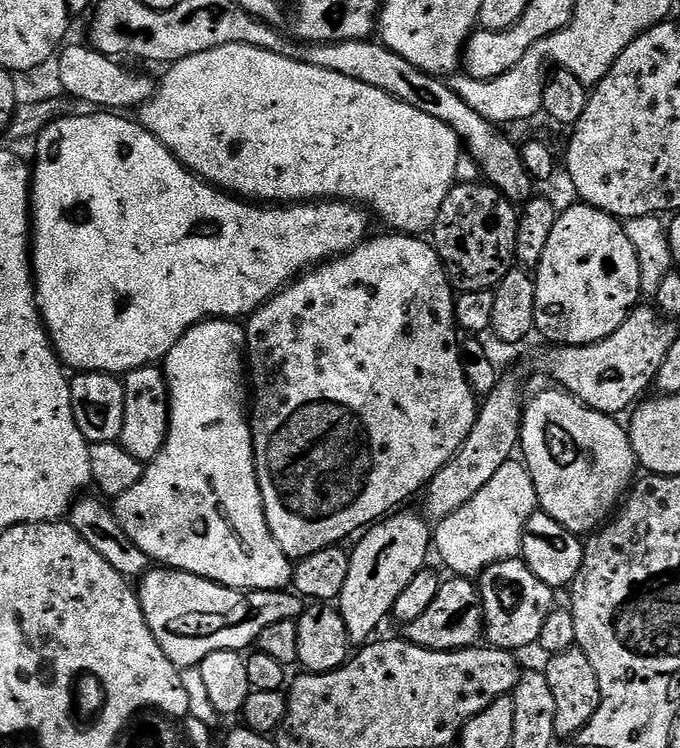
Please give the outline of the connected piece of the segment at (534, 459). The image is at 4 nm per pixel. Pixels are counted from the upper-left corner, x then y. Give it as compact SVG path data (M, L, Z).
M551 387L529 400L527 397L523 405L518 447L521 453L524 451L522 463L534 482L539 511L550 514L550 518L566 526L566 530L577 534L592 534L613 515L626 490L633 487L634 477L637 475L635 472L638 472L636 455L628 437L627 427L623 423L620 425L620 420L615 415L590 409L579 398L561 387Z

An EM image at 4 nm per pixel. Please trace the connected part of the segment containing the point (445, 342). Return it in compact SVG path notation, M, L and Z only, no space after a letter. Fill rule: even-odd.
M407 234L388 235L392 236L373 235L351 252L305 271L246 320L246 368L254 393L250 404L250 423L252 448L256 452L256 477L262 490L268 533L293 562L318 554L318 550L343 545L347 536L355 537L361 530L407 505L404 503L419 488L420 491L427 489L434 474L450 463L456 451L466 442L476 421L478 397L463 373L461 341L456 340L456 296L440 255L427 239Z

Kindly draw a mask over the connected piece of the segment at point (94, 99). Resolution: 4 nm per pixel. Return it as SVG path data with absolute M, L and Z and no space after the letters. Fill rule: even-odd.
M69 43L61 47L55 61L60 84L72 100L79 103L93 103L101 110L139 109L140 105L152 97L154 80L140 72L127 72L119 59L104 56L91 46L83 48L80 44ZM69 47L69 48L68 48ZM60 60L60 61L59 61Z

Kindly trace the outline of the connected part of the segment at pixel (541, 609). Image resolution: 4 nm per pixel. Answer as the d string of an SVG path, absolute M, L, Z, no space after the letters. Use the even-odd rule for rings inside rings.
M523 559L503 560L490 566L480 573L478 587L484 611L482 636L491 647L519 653L520 648L528 648L531 644L533 647L539 641L542 626L546 626L546 618L554 611L554 590L539 580Z

